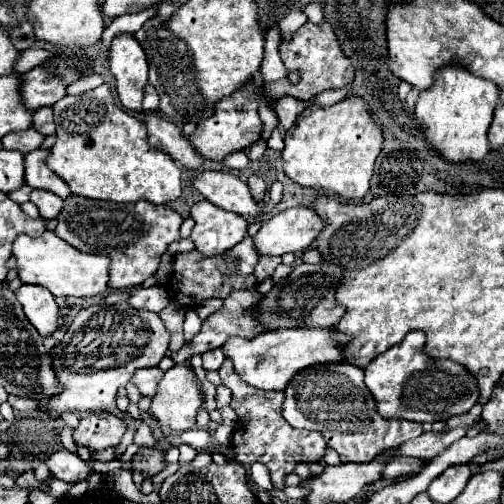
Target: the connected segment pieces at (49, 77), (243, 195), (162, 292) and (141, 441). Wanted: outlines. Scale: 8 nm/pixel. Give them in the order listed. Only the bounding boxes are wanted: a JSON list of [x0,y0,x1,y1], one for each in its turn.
[[22,67,66,111],[194,171,262,217],[128,287,170,311],[134,421,156,447]]

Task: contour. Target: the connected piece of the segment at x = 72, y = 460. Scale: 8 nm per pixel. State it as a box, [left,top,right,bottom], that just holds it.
[46,449,90,483]

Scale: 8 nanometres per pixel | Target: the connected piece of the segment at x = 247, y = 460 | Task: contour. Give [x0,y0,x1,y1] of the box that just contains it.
[218,359,326,489]

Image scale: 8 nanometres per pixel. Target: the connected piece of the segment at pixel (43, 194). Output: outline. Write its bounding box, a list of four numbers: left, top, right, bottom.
[30,189,64,219]

